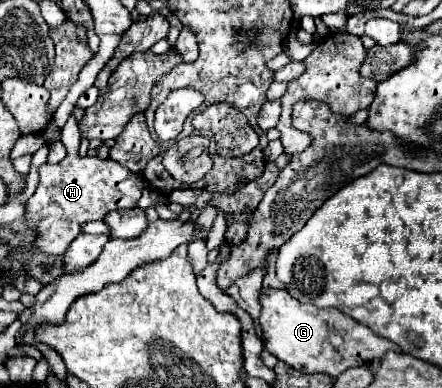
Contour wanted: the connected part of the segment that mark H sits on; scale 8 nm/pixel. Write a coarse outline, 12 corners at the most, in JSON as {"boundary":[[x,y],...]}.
{"boundary":[[74,114],[68,154],[38,168],[26,204],[36,250],[64,254],[88,220],[134,208],[142,176],[80,156]]}

